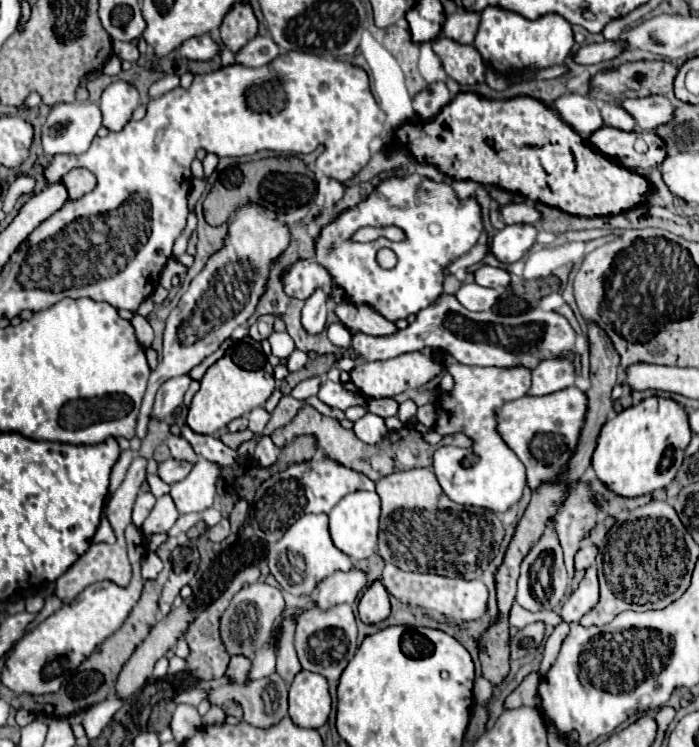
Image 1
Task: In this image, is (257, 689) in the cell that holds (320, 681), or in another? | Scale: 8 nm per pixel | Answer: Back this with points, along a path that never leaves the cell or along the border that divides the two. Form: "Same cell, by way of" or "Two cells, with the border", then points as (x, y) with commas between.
Two cells, with the border (289, 685), (289, 696), (287, 699), (289, 706), (289, 717)

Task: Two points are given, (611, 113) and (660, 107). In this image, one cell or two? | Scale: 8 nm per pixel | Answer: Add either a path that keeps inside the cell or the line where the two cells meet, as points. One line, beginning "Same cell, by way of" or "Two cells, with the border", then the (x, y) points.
Two cells, with the border (617, 103), (620, 108), (623, 108), (625, 111), (628, 111), (628, 114), (632, 115), (638, 130)

